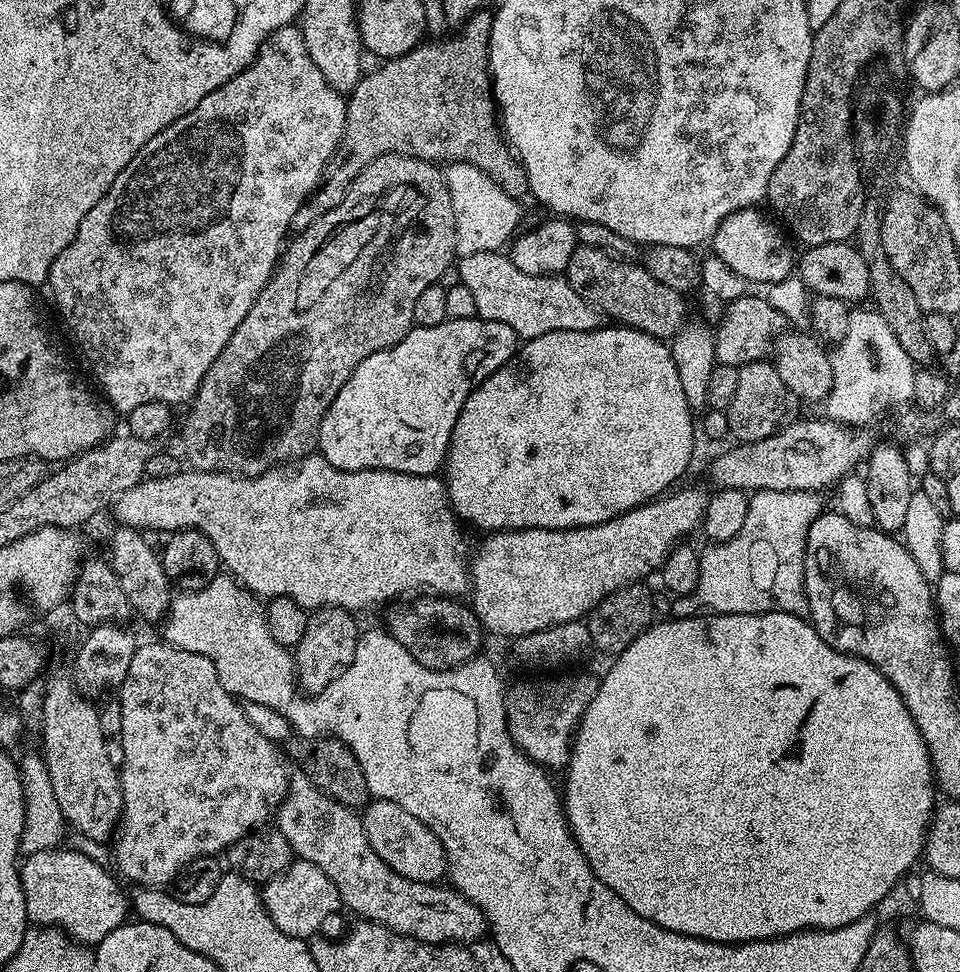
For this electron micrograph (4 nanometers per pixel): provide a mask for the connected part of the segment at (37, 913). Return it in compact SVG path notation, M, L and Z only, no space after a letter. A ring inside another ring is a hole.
M66 846L39 851L25 857L19 865L20 882L31 923L58 927L77 943L95 946L122 923L128 900L119 884L103 865Z

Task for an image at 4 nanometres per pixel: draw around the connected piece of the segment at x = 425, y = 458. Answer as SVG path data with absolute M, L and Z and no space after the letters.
M479 318L470 320L447 319L438 326L426 326L425 328L414 326L394 346L390 346L386 350L378 350L378 354L370 354L370 358L358 362L358 370L354 370L354 374L350 374L350 378L346 378L346 386L342 386L342 390L338 390L334 402L330 402L330 410L326 410L326 414L322 418L320 439L318 441L319 455L324 456L326 462L330 462L330 466L347 472L377 468L378 470L418 474L419 476L437 475L443 469L444 460L448 456L454 422L458 422L458 414L462 414L462 406L466 406L466 398L470 398L472 391L486 378L490 378L490 374L494 374L494 370L501 368L516 353L517 347L518 337L516 332L510 330L510 326L506 326L506 322L494 322L493 320Z

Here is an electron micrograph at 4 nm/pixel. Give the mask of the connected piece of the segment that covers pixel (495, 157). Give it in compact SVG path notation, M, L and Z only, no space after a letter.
M488 10L475 12L464 21L460 32L457 36L448 36L445 40L432 40L417 44L412 52L407 52L401 56L395 56L393 60L384 60L381 68L377 72L361 75L360 80L356 83L356 87L352 89L347 97L346 103L346 130L344 136L340 140L338 150L330 158L330 162L324 171L324 177L320 179L320 184L316 187L316 191L309 196L306 203L298 210L298 214L294 214L292 219L291 231L293 233L306 230L306 226L310 226L318 218L322 218L322 214L326 214L330 210L334 210L334 206L338 206L338 202L342 202L342 198L346 198L346 194L350 190L352 183L358 178L358 174L363 172L366 166L370 166L370 162L374 162L374 158L385 156L391 152L396 152L399 156L413 156L419 160L427 160L429 162L455 162L457 164L469 164L470 166L478 166L478 170L482 170L490 178L494 178L494 182L498 182L498 186L502 186L502 190L506 190L506 194L517 198L524 198L529 195L528 179L526 178L526 170L520 165L520 161L516 159L516 153L508 147L508 142L504 138L503 131L498 123L498 109L492 98L492 77L488 74L488 39L490 38L490 30L492 29L493 13Z

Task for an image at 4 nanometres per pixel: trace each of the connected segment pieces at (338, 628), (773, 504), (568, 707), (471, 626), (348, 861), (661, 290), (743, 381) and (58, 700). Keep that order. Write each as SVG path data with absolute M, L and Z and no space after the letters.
M318 608L308 617L308 625L301 641L294 647L294 663L296 679L305 693L320 692L334 678L344 672L345 666L351 662L356 644L360 641L361 629L356 628L357 617L345 608Z
M766 490L765 492L751 493L748 501L748 524L738 530L734 538L730 538L724 544L712 544L708 549L699 553L700 571L698 573L698 584L695 590L695 599L700 599L705 604L705 609L711 610L716 614L729 612L730 614L746 614L747 612L785 612L795 616L808 616L808 599L804 589L804 547L806 546L806 534L810 526L822 511L820 496L815 492L783 492L782 490Z
M588 672L568 675L572 674L548 674L545 680L520 680L506 692L504 705L512 741L532 759L533 764L548 770L567 769L580 719L596 693L598 680L595 675L592 677Z
M420 594L407 602L396 602L387 609L384 616L386 631L393 636L422 666L435 672L443 672L446 668L456 668L465 664L481 651L480 643L486 637L480 620L467 603L456 598Z
M307 771L291 773L288 792L280 807L275 809L274 824L280 829L286 842L290 842L293 853L299 859L314 862L314 866L318 866L318 870L322 870L322 874L326 874L326 878L330 878L330 882L338 886L341 905L345 909L349 908L361 921L381 924L383 928L389 928L399 936L409 936L427 944L475 944L485 939L484 931L489 931L490 924L481 908L451 886L440 888L444 886L439 883L427 884L411 880L386 866L386 862L382 862L382 858L374 854L370 838L366 838L363 819L353 809L338 803L326 793L319 792L312 785Z
M580 244L570 258L566 279L570 286L574 286L575 292L581 298L586 298L586 302L590 302L590 306L594 306L605 318L617 325L636 328L640 332L668 342L686 323L684 315L687 314L688 308L684 305L685 297L681 293L670 290L670 286L662 286L662 282L658 282L658 278L649 274L643 263L619 260L602 250L594 250L594 246Z
M767 359L755 360L744 364L738 374L738 387L734 390L734 402L728 407L730 433L737 441L749 444L762 438L770 438L770 434L778 434L786 426L798 419L798 401L795 394L788 389L786 382L778 378L776 365Z
M56 676L44 688L44 705L40 708L40 732L44 735L44 765L50 770L50 782L54 786L54 794L58 797L58 806L62 806L62 814L69 825L77 829L79 835L107 841L117 831L121 812L124 810L120 774L118 769L110 766L110 757L106 755L106 742L100 729L100 714L93 701L83 695L76 687L73 677Z

